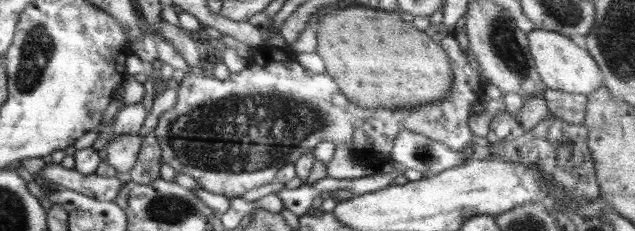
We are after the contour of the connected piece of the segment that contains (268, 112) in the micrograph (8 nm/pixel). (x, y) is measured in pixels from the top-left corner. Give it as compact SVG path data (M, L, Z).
M447 34L440 42L439 42L446 50L446 54L448 54L448 58L450 58L451 65L451 74L453 75L453 85L448 91L448 95L446 97L442 97L440 101L434 101L432 103L424 103L424 105L418 105L418 107L412 107L410 109L389 109L389 108L378 108L378 110L372 108L366 108L360 105L355 105L353 102L350 102L349 98L346 98L340 90L338 90L338 86L334 84L334 80L328 76L327 73L312 73L308 70L305 70L300 66L299 61L290 54L288 51L267 44L262 44L257 46L257 49L260 49L264 59L268 62L267 66L257 66L256 64L247 67L242 72L238 72L238 74L230 75L230 78L227 80L218 80L214 76L196 76L192 73L189 76L185 76L182 82L179 83L177 92L177 102L170 108L162 113L156 121L156 126L154 129L154 136L156 136L156 140L158 140L158 144L160 144L161 148L161 160L169 164L175 171L180 170L180 172L184 172L184 174L188 174L188 176L192 176L192 178L196 179L204 190L215 192L221 195L226 195L228 198L240 197L247 190L252 190L252 188L256 188L258 186L262 186L264 184L268 184L270 182L275 181L275 173L278 169L281 169L282 166L286 166L286 164L294 164L302 154L306 154L306 152L310 152L313 150L315 146L318 146L320 142L324 142L326 140L335 144L335 146L345 145L349 147L350 155L352 149L352 136L354 136L354 130L357 128L363 130L364 134L370 138L370 147L367 150L363 150L362 160L355 159L356 162L360 162L369 168L374 168L374 170L378 170L382 164L384 164L385 160L391 158L391 150L393 149L394 138L398 136L398 132L402 132L402 130L410 130L410 132L414 132L414 134L422 134L424 136L428 136L428 138L432 138L432 140L438 140L438 142L442 142L452 148L452 150L462 150L462 148L466 148L470 142L472 142L473 132L470 130L469 122L470 118L474 115L472 112L472 106L476 104L483 97L484 83L478 78L478 74L476 74L475 70L470 66L470 62L468 62L466 58L466 54L462 52L460 45L458 45L458 41L456 41L455 36L452 34Z

